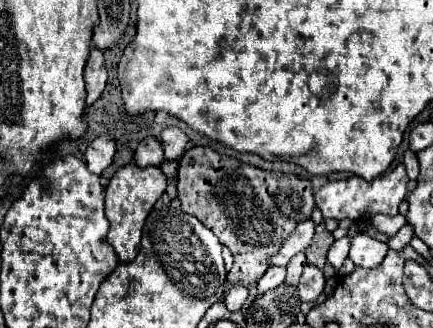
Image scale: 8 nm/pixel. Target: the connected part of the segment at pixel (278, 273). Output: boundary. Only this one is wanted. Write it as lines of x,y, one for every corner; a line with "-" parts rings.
284,266
268,268
266,274
258,280
258,292
268,292
268,290
280,286
284,282
284,276
286,276
286,268

